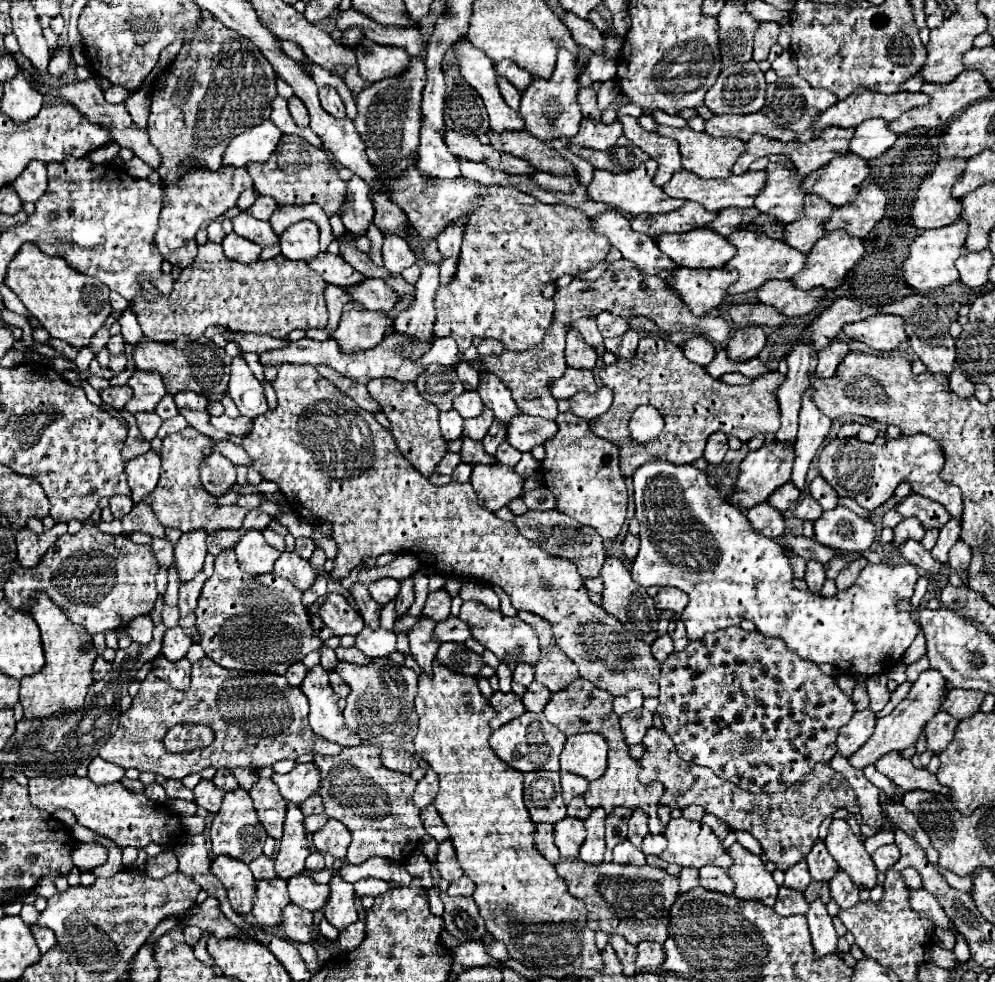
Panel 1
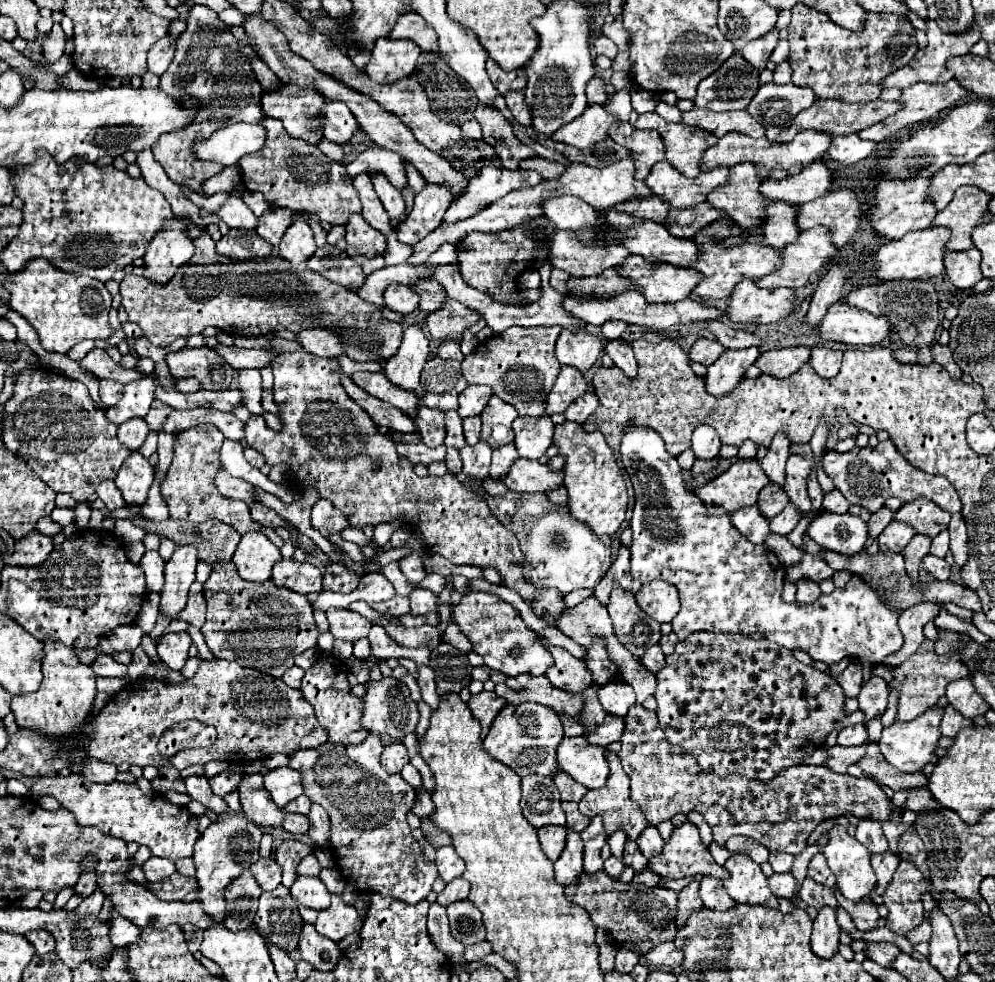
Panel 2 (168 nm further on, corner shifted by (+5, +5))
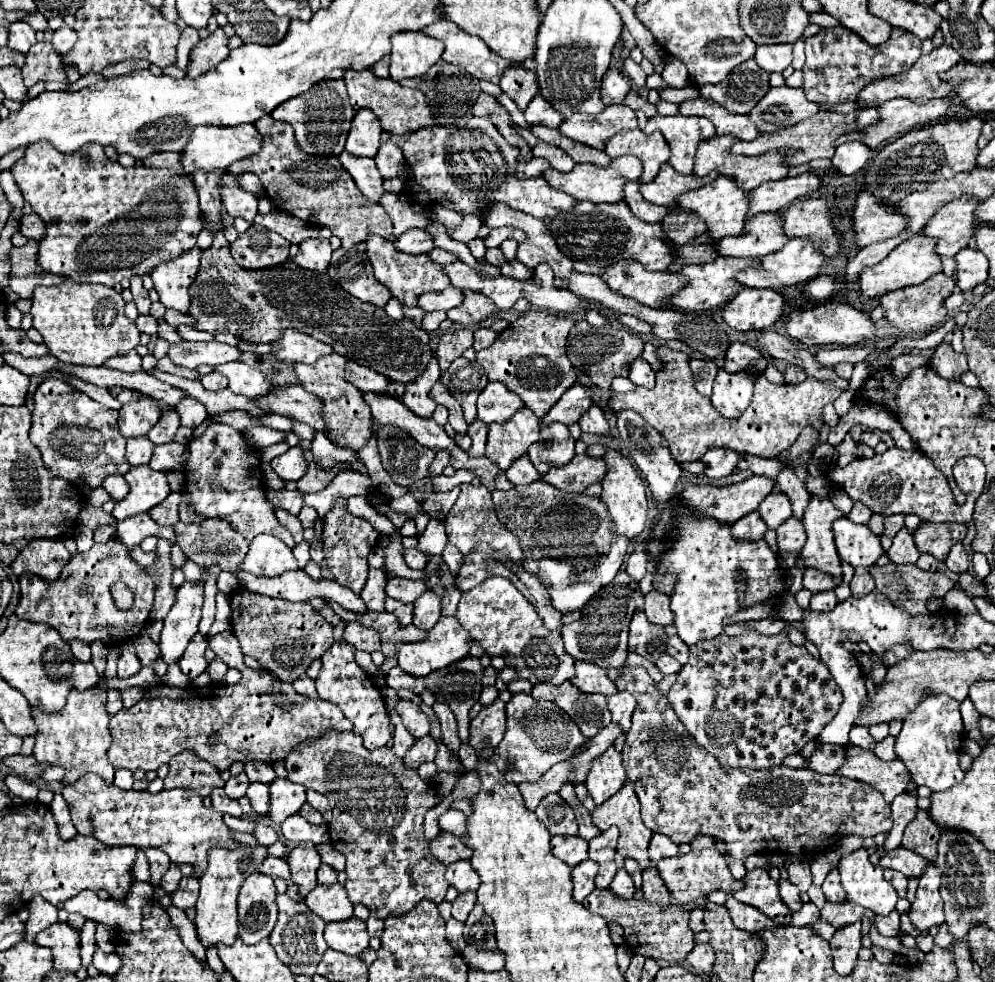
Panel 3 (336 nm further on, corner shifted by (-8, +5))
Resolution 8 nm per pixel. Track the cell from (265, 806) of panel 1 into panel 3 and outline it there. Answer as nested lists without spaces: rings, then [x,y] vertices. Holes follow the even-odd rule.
[[[250,783],[248,799],[252,803],[252,809],[258,815],[268,815],[268,809],[270,809],[270,787],[266,783]]]

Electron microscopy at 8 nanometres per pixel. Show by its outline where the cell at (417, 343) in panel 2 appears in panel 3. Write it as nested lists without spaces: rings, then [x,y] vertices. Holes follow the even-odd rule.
[[[432,355],[424,371],[412,383],[406,383],[406,391],[402,397],[406,407],[420,417],[430,417],[432,411],[436,409],[436,401],[430,397],[430,389],[438,379],[440,379],[440,369],[436,357]]]

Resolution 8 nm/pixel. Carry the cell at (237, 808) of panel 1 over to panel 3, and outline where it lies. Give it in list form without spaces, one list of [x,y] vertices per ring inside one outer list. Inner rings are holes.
[[[238,843],[234,849],[212,847],[212,851],[208,851],[208,867],[200,877],[200,897],[196,903],[196,917],[194,917],[198,937],[204,947],[236,941],[236,937],[238,937],[236,899],[238,899],[240,887],[248,879],[248,875],[258,871],[258,867],[264,863],[266,857],[268,857],[266,845],[250,847],[250,845]]]

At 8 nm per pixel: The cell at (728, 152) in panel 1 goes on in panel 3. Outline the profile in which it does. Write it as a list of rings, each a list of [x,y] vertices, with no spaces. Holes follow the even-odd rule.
[[[654,115],[644,131],[662,131],[664,139],[670,145],[670,165],[682,173],[692,175],[694,171],[694,151],[700,145],[700,141],[706,141],[716,135],[716,129],[712,123],[704,117],[684,117],[684,115]]]

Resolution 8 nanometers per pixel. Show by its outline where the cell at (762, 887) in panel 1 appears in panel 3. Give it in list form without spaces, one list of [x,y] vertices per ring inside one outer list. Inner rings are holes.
[[[752,869],[744,875],[744,887],[734,893],[742,903],[760,909],[774,923],[790,923],[792,911],[778,895],[778,883],[768,875],[766,869]]]

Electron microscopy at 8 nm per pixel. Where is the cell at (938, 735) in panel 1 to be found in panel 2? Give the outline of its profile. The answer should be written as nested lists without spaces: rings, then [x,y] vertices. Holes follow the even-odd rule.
[[[945,707],[945,715],[943,715],[943,721],[941,721],[941,733],[947,735],[947,737],[955,737],[963,727],[973,727],[973,721],[959,715],[953,707]]]

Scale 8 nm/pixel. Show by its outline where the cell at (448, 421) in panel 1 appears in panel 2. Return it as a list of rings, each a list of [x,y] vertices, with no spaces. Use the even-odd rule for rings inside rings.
[[[425,405],[419,407],[419,419],[415,421],[421,433],[421,439],[427,447],[439,447],[445,439],[445,419],[443,411],[429,409]]]

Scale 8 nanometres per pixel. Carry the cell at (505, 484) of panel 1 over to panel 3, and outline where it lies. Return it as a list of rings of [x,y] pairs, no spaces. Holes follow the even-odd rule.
[[[576,455],[566,467],[550,467],[540,479],[566,493],[584,493],[588,485],[604,477],[604,461]]]

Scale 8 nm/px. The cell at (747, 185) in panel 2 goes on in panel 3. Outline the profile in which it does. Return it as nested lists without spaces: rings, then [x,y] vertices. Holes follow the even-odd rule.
[[[720,175],[710,185],[704,185],[700,189],[696,189],[696,191],[688,191],[688,193],[680,195],[678,207],[684,209],[684,211],[692,211],[700,219],[704,219],[706,225],[708,225],[708,235],[712,239],[720,241],[720,239],[730,237],[730,235],[740,235],[744,231],[750,201],[748,201],[748,191],[740,189],[736,179],[732,179],[730,175]]]

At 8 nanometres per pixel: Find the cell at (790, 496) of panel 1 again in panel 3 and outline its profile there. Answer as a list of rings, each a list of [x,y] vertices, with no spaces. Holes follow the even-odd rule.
[[[772,491],[762,503],[760,503],[760,515],[764,517],[764,523],[770,529],[778,529],[790,515],[792,515],[792,503],[782,491]]]

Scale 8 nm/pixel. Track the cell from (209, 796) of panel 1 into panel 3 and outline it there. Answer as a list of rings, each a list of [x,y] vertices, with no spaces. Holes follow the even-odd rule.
[[[214,787],[212,789],[212,807],[220,813],[228,813],[228,815],[234,815],[234,817],[242,817],[242,809],[238,805],[238,801],[232,801],[230,797],[226,797],[224,789],[222,787]]]

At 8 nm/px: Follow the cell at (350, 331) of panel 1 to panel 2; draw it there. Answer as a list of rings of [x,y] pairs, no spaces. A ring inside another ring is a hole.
[[[307,329],[297,333],[297,343],[303,351],[315,357],[339,357],[343,355],[341,341],[333,329]]]

